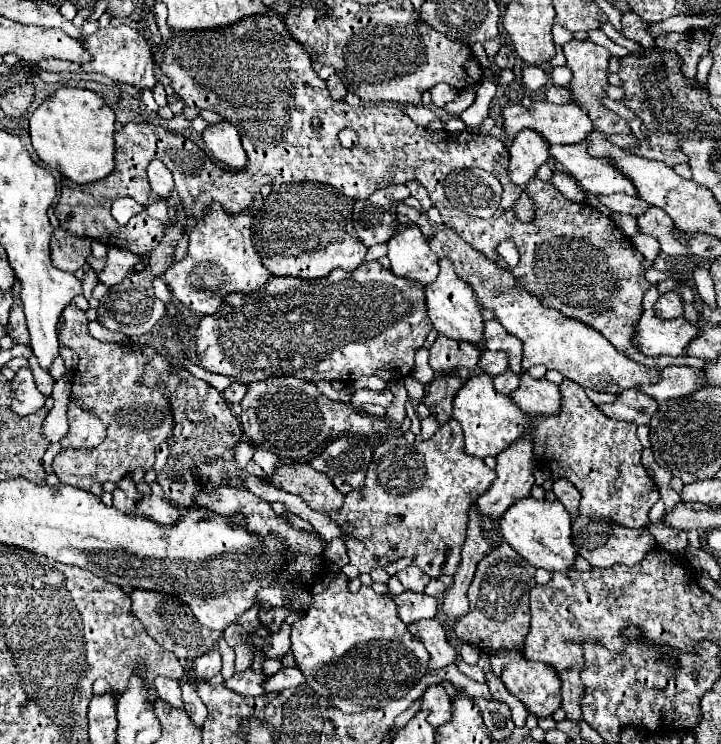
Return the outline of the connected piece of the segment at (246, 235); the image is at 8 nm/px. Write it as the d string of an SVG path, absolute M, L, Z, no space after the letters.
M212 204L206 222L198 222L188 238L188 252L164 272L172 296L198 314L214 314L234 292L254 292L268 282L268 272L252 244L252 218L228 216L220 204Z

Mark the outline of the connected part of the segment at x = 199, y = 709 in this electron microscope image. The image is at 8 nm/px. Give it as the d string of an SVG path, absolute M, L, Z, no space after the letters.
M180 682L180 688L182 688L184 708L186 708L186 712L190 714L192 722L200 728L200 726L204 724L204 720L206 720L206 706L204 706L202 700L198 698L198 694L196 694L192 682Z

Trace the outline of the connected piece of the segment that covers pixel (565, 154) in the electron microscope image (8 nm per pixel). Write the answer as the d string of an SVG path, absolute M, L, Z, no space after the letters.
M584 142L572 146L550 146L548 152L560 164L560 168L568 172L578 182L578 186L588 194L624 192L630 196L638 196L634 184L630 184L626 176L622 176L604 160L592 158L586 152Z

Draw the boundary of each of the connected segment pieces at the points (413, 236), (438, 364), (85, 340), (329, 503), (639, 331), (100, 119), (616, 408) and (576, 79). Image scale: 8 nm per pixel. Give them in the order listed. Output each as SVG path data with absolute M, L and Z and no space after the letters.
M416 224L406 226L388 240L388 258L392 272L402 278L430 284L438 276L438 258L430 252L426 238Z
M438 336L430 348L430 368L436 372L450 372L450 368L472 370L480 360L478 348L472 344L462 344L446 336Z
M68 304L62 312L62 326L58 340L78 352L80 360L76 374L72 374L72 396L70 400L80 408L96 414L108 434L98 448L92 450L62 450L54 458L54 472L60 482L80 490L90 490L92 484L118 482L138 466L150 470L154 466L154 452L158 444L172 438L174 414L170 400L162 392L154 392L140 382L144 366L160 352L154 344L102 344L88 332L86 312Z
M304 462L278 464L278 468L274 468L270 476L266 476L266 482L274 488L302 496L312 510L324 514L332 512L334 508L340 508L344 500L344 494L332 488L330 478L326 474L316 472Z
M652 286L644 294L646 310L632 336L632 346L644 356L680 356L686 344L698 336L698 326L692 326L684 318L662 320L654 314L654 300L658 300L658 290Z
M62 86L50 94L30 114L30 138L42 162L78 184L96 182L114 170L114 112L92 90Z
M636 388L622 390L612 404L598 404L598 410L612 420L626 420L634 424L648 424L656 412L658 402Z
M572 40L570 44L566 44L564 48L564 56L566 56L566 66L572 70L572 82L570 82L570 92L572 92L572 102L578 104L582 110L588 112L590 120L594 122L594 128L604 132L604 134L632 134L632 130L628 128L628 124L618 118L614 112L610 112L604 106L604 98L606 98L606 90L604 86L608 86L608 60L610 60L610 52L598 44L592 44L590 40Z

